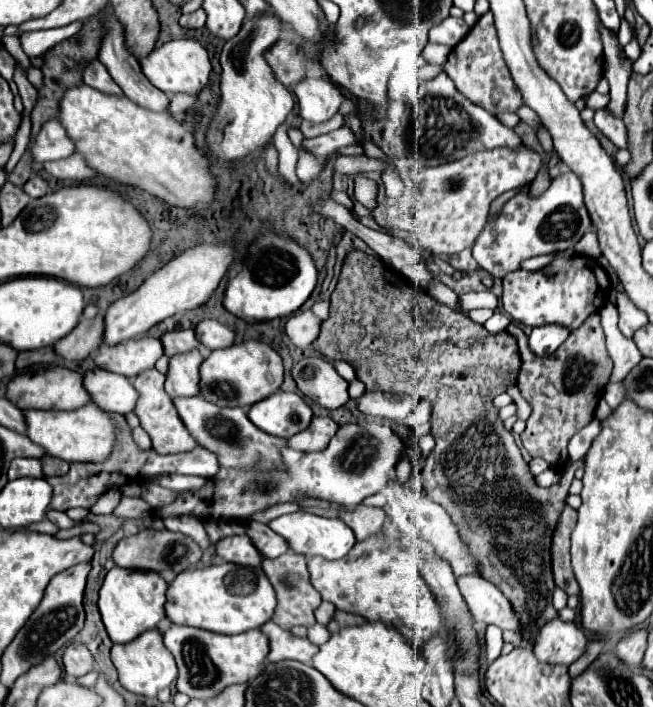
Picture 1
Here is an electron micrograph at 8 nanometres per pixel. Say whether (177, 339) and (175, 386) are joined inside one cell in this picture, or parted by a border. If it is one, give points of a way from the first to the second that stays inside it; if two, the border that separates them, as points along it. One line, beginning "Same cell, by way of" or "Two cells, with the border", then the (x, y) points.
Two cells, with the border (169, 357), (175, 356), (176, 354), (186, 353), (193, 349), (202, 350)

